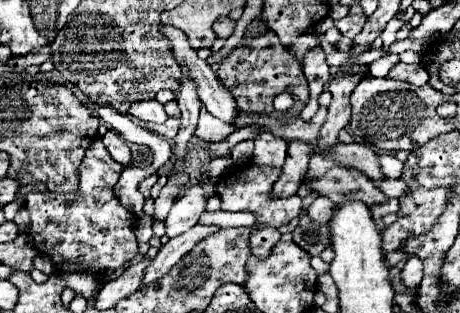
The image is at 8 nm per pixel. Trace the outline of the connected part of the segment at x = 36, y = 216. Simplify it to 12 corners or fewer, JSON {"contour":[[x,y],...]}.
{"contour":[[102,140],[76,193],[30,192],[34,248],[58,272],[114,272],[138,254]]}

